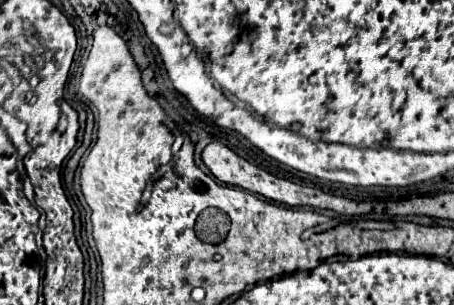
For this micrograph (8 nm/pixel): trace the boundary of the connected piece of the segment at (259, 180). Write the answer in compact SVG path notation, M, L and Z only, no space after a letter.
M210 143L202 153L202 161L214 173L214 177L220 179L222 183L236 185L236 187L242 187L242 189L252 191L252 193L260 193L266 199L272 199L272 201L278 201L278 203L284 203L284 205L290 205L290 207L306 207L308 205L308 207L318 207L318 209L332 209L332 211L338 211L338 213L344 213L344 215L362 215L362 213L372 211L372 209L368 209L366 203L350 201L350 199L344 199L344 197L334 197L334 195L320 193L320 191L314 191L310 187L296 185L292 181L274 177L268 171L248 163L246 159L242 159L240 155L236 155L230 147L226 147L222 143Z

